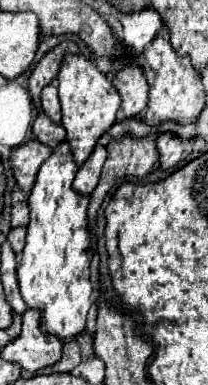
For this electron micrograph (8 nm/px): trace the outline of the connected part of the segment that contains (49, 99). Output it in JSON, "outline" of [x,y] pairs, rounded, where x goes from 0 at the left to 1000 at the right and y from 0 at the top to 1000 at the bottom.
{"outline":[[[260,218],[202,234],[202,286],[240,301],[250,317],[288,317],[288,265],[279,265],[279,234]]]}

